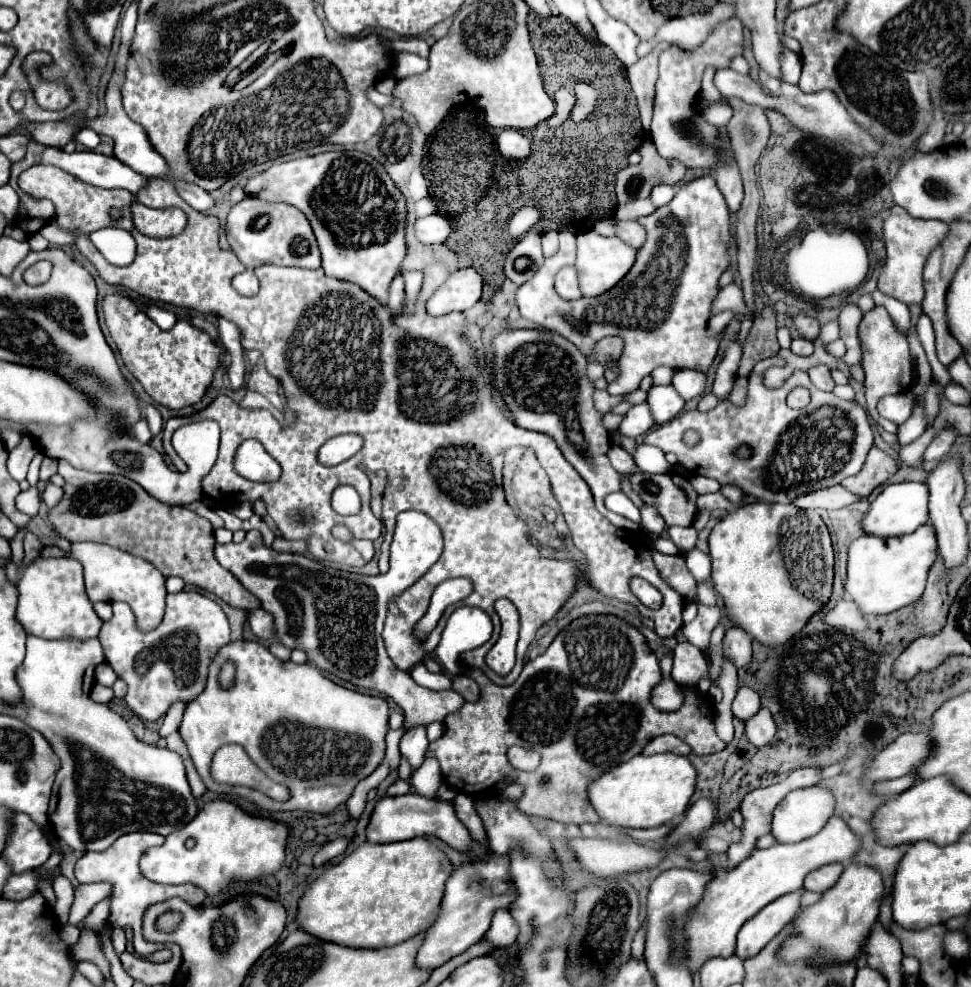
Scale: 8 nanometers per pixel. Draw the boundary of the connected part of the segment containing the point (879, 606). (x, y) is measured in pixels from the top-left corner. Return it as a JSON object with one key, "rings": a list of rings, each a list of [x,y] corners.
{"rings":[[[923,524],[915,532],[903,534],[903,536],[889,536],[889,538],[861,536],[849,548],[845,590],[855,600],[855,604],[859,606],[859,610],[863,614],[895,612],[895,610],[899,610],[907,604],[913,604],[923,594],[925,584],[927,584],[927,574],[929,574],[931,564],[935,562],[935,558],[937,558],[937,536],[935,536],[935,528],[931,524]]]}

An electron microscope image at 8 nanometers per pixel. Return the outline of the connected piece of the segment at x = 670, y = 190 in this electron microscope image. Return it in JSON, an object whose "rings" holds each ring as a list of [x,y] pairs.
{"rings":[[[655,186],[651,192],[651,200],[655,202],[655,206],[665,206],[673,200],[675,196],[675,188],[673,186]]]}

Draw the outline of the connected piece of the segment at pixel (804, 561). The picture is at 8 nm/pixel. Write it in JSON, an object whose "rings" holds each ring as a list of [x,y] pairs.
{"rings":[[[757,502],[757,504],[741,506],[739,510],[727,514],[711,530],[711,536],[709,536],[709,554],[711,554],[711,560],[713,560],[713,572],[711,572],[713,588],[715,588],[715,592],[725,602],[727,618],[733,622],[733,626],[743,628],[755,642],[759,642],[763,646],[775,648],[775,646],[781,646],[787,640],[791,640],[795,634],[799,634],[809,624],[811,616],[817,614],[829,602],[829,598],[831,598],[831,592],[833,592],[833,548],[831,548],[829,530],[827,530],[825,522],[819,516],[815,516],[815,524],[813,524],[813,520],[807,516],[807,512],[801,510],[801,508],[797,508],[797,506],[793,506],[793,504],[765,504],[765,502]]]}

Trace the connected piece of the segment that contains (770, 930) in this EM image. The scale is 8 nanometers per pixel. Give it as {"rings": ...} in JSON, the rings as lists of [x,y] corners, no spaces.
{"rings":[[[805,888],[781,896],[747,920],[737,936],[737,956],[743,960],[755,956],[767,942],[771,942],[799,914],[799,896],[803,896],[803,892]]]}

